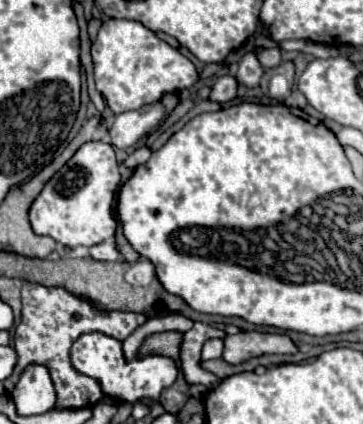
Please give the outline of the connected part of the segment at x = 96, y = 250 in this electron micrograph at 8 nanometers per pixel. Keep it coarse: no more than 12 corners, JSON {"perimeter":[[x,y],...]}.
{"perimeter":[[115,240],[89,248],[89,258],[101,262],[121,260]]}

